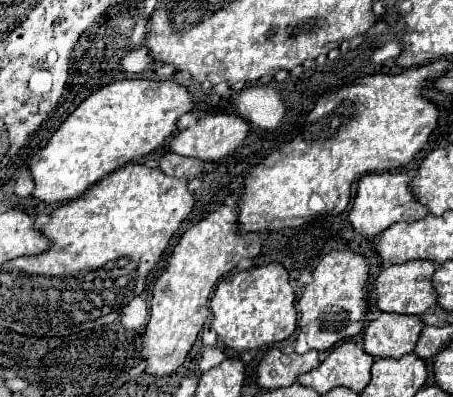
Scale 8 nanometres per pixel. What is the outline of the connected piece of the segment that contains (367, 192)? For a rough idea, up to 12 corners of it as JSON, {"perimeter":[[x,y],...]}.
{"perimeter":[[398,171],[360,177],[352,227],[372,239],[428,207]]}

